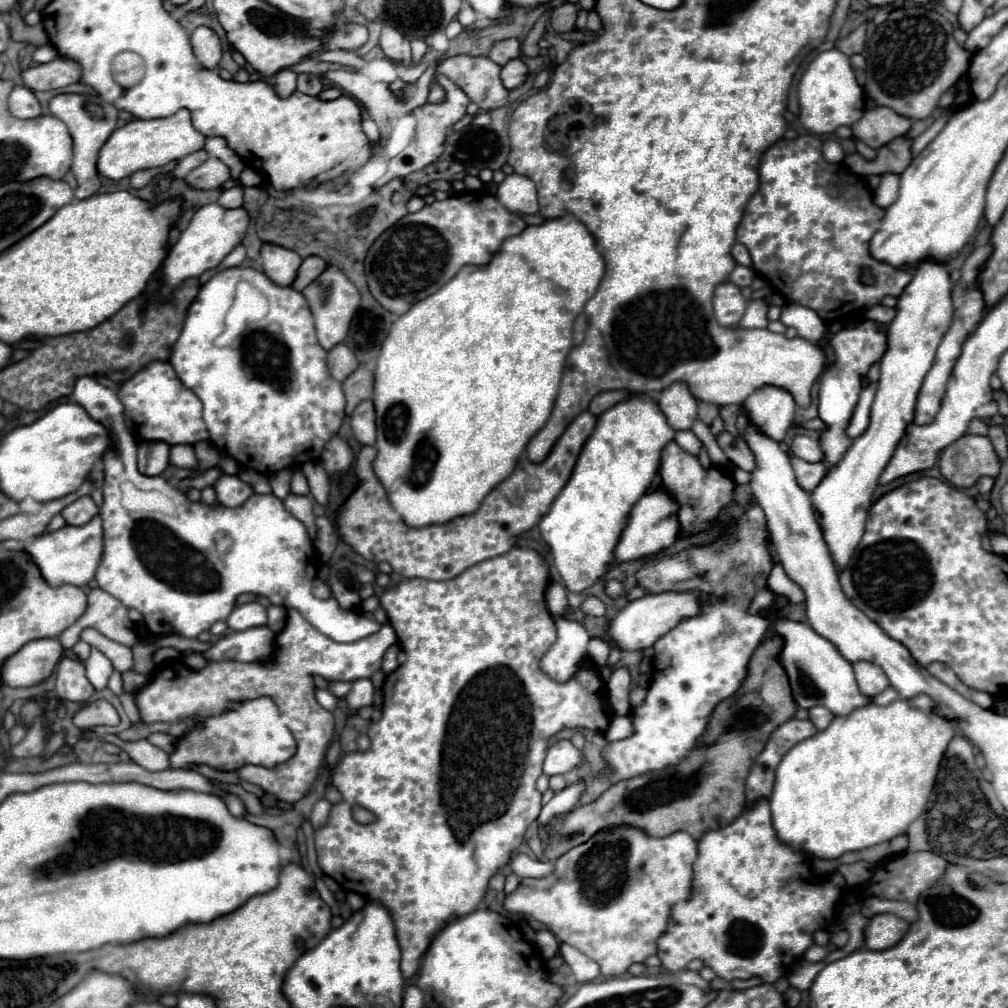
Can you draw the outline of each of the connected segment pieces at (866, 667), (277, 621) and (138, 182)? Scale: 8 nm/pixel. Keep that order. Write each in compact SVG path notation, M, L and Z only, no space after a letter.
M869 661L855 663L853 671L855 671L855 679L857 679L857 685L859 685L861 693L867 695L867 697L879 695L889 685L889 679L885 677L885 673Z
M269 605L269 607L267 607L267 615L269 615L267 625L269 625L275 633L279 633L279 631L283 629L283 625L285 625L287 609L285 609L285 607L277 607L277 605Z
M173 161L173 163L169 163L169 165L163 165L163 167L155 167L155 169L143 169L143 171L135 171L131 177L129 177L129 181L131 181L131 187L133 189L141 189L141 187L145 187L145 185L149 185L159 173L171 173L173 169L177 167L177 163Z

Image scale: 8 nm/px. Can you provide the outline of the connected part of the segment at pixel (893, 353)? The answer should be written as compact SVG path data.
M925 259L915 265L913 279L897 299L897 315L889 325L885 325L887 349L881 357L881 377L871 407L871 423L863 435L853 439L841 461L833 465L821 483L811 491L815 515L819 517L825 543L839 571L847 567L855 547L863 537L867 511L871 507L873 491L879 483L879 475L889 463L907 425L913 421L915 401L925 381L925 373L929 373L935 361L937 345L941 345L941 337L945 337L953 321L951 293L953 283L947 263Z

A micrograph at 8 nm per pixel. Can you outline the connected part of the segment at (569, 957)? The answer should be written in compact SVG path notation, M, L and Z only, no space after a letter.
M561 943L559 953L561 953L563 961L571 967L571 971L573 971L573 975L579 983L587 983L587 981L593 981L593 979L599 977L597 963L591 961L589 957L585 957L583 953L579 953L575 947Z

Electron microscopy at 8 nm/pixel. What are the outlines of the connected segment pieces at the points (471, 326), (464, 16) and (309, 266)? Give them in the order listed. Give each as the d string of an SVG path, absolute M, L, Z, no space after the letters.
M561 215L555 219L545 219L541 225L529 225L519 235L507 237L501 243L501 249L493 255L493 259L487 265L465 265L449 283L445 283L437 293L429 295L423 301L417 301L405 315L395 315L395 321L391 323L391 331L387 339L372 351L379 353L372 361L372 372L375 376L373 389L373 403L375 403L377 424L377 459L373 463L375 475L383 483L391 505L401 513L403 521L409 527L427 527L433 523L447 523L453 517L467 515L479 509L485 495L497 487L505 477L509 477L515 469L515 463L529 443L531 435L539 431L539 427L545 425L545 421L551 415L565 357L571 351L573 339L571 329L575 317L583 311L585 303L593 297L597 291L597 285L605 273L605 259L601 257L601 251L597 249L593 233L577 221L573 215Z
M463 5L463 9L461 9L459 15L457 15L457 21L459 21L463 27L471 27L471 25L475 23L475 17L477 17L477 13L475 13L469 5Z
M307 257L307 259L303 259L303 263L301 263L301 267L297 271L297 277L291 283L291 287L297 289L297 291L305 289L305 285L309 285L311 281L315 281L319 277L319 273L325 269L325 265L327 263L321 257Z

